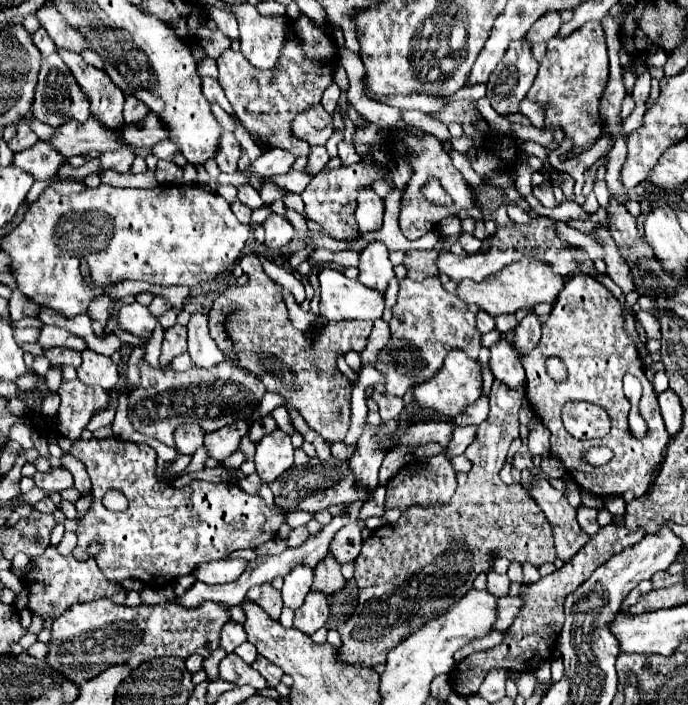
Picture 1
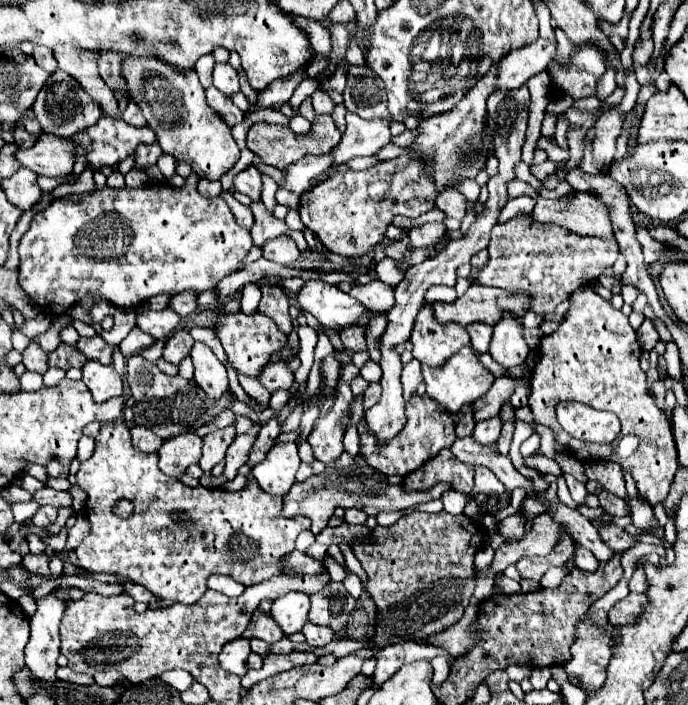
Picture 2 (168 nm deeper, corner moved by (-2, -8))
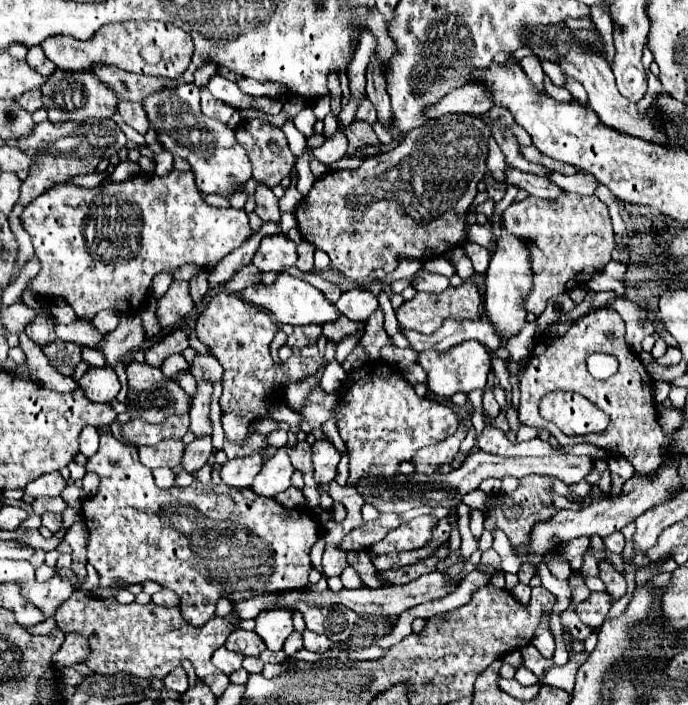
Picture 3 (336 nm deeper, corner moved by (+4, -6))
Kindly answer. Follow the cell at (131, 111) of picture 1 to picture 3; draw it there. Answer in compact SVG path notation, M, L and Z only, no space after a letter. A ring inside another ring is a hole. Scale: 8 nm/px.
M121 101L119 103L119 115L125 119L127 125L131 125L135 131L141 135L147 133L149 129L149 119L145 115L145 109L141 103L131 103L131 101Z

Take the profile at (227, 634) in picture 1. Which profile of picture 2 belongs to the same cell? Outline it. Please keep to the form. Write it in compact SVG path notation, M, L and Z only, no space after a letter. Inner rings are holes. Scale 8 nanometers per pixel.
M239 637L237 641L229 641L227 645L223 645L223 651L219 653L219 663L225 671L243 677L247 673L247 655L249 653L251 653L249 641Z

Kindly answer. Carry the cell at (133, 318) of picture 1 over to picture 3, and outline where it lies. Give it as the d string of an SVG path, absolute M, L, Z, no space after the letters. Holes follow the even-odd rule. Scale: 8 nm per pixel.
M173 281L169 291L159 299L157 317L163 329L175 327L193 309L193 299L189 295L187 281Z

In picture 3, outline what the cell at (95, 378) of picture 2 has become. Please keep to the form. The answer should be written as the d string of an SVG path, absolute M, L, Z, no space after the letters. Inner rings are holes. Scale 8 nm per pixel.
M91 367L77 383L83 389L85 397L93 403L111 403L121 391L121 383L111 367Z

